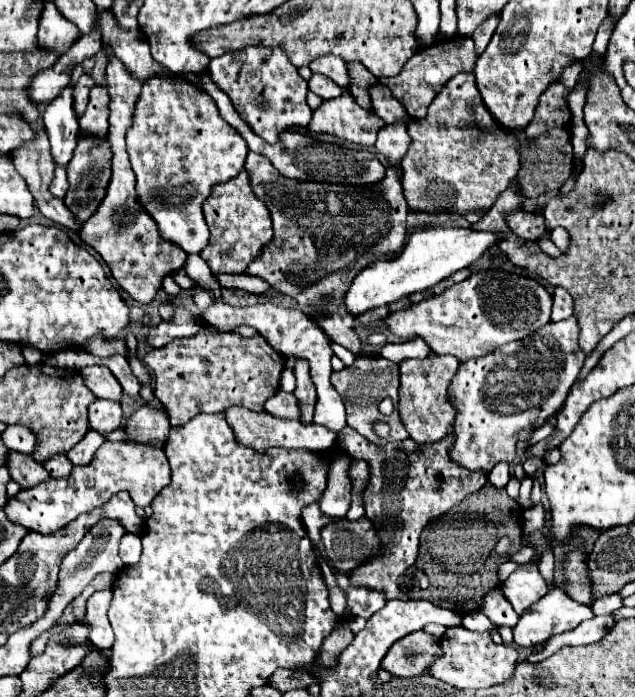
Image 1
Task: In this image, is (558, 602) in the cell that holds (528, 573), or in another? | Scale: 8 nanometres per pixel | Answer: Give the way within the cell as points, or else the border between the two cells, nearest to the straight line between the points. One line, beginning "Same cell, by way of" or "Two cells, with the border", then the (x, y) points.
Two cells, with the border (526, 610), (529, 610), (532, 604), (539, 602), (540, 598), (546, 596), (550, 589), (547, 578), (544, 578), (539, 569), (545, 551)

